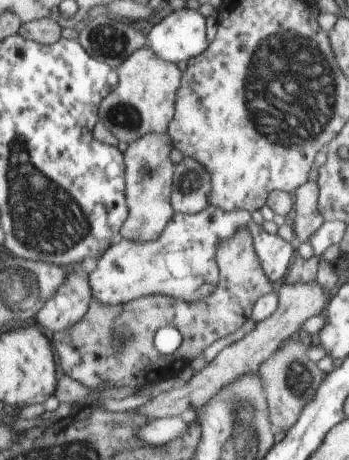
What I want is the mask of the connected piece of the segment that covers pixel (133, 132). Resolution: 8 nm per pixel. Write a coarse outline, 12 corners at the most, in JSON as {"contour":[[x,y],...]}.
{"contour":[[148,45],[117,68],[104,125],[127,144],[166,131],[182,71]]}

